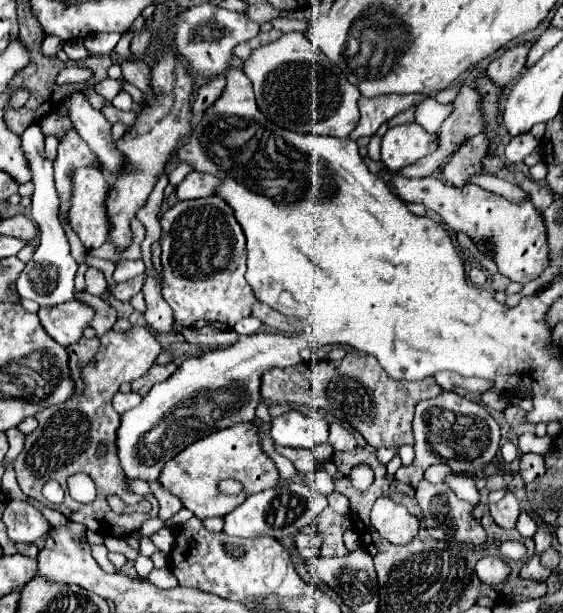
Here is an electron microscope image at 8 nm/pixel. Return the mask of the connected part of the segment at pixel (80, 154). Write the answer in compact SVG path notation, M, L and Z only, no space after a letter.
M75 129L67 131L57 149L57 157L53 161L55 167L55 185L61 199L61 211L67 217L67 201L71 199L71 173L79 167L98 165L103 169L101 161L95 157L95 153L89 149L89 145L79 137Z

